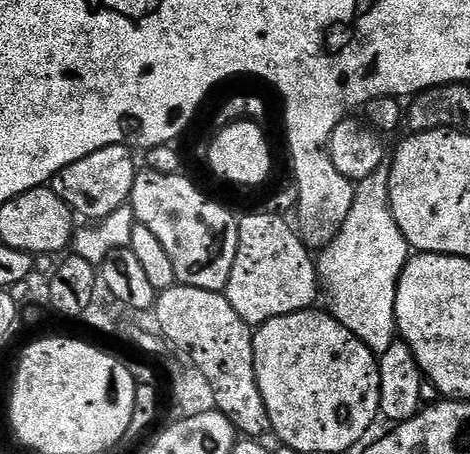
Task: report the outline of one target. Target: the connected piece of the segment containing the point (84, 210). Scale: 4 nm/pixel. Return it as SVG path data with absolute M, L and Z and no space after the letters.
M118 143L105 149L97 149L97 153L89 153L89 157L81 157L81 161L73 161L73 165L65 165L52 177L51 190L71 207L76 216L84 215L87 221L103 220L117 209L128 206L133 181L137 174L135 167L136 152L132 148Z

